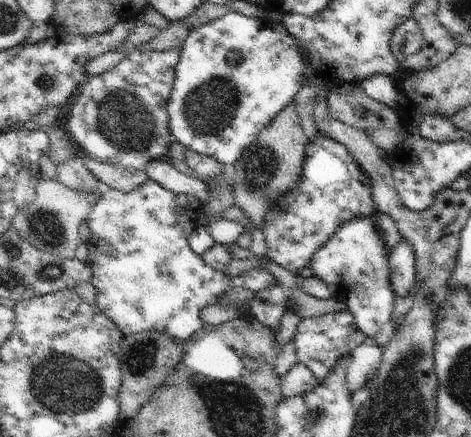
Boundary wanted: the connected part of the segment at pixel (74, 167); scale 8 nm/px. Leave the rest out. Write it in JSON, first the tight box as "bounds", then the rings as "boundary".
{"bounds":[56,154,104,195],"boundary":[[[81,154],[56,165],[56,178],[76,192],[98,192],[102,195],[104,191],[100,181],[84,166]]]}

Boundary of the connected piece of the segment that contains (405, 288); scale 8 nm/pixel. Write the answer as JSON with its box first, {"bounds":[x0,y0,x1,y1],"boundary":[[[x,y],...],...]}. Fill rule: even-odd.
{"bounds":[389,239,415,297],"boundary":[[[402,239],[398,246],[394,246],[389,256],[390,284],[396,297],[412,296],[411,291],[415,286],[415,264],[412,244]]]}

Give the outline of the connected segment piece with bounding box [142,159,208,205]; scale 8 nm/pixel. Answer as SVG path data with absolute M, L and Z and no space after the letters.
M168 159L152 160L146 164L146 168L142 168L142 171L148 178L176 194L194 196L196 200L200 200L201 205L208 202L208 184L202 182L200 178L180 173Z

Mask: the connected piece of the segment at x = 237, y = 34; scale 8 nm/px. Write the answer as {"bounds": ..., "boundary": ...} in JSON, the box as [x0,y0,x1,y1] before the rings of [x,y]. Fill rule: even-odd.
{"bounds":[167,12,306,168],"boundary":[[[230,12],[222,18],[210,22],[210,24],[205,24],[191,31],[184,41],[184,48],[181,48],[181,52],[180,62],[176,66],[176,80],[167,106],[170,134],[175,141],[180,142],[186,148],[208,156],[208,158],[213,158],[218,164],[225,164],[228,168],[234,166],[240,156],[258,140],[260,132],[278,116],[278,112],[282,112],[294,100],[298,91],[305,85],[304,70],[306,70],[306,66],[304,66],[304,60],[300,58],[300,50],[298,50],[296,39],[286,30],[284,25],[273,24],[267,18],[250,17],[242,13]]]}

